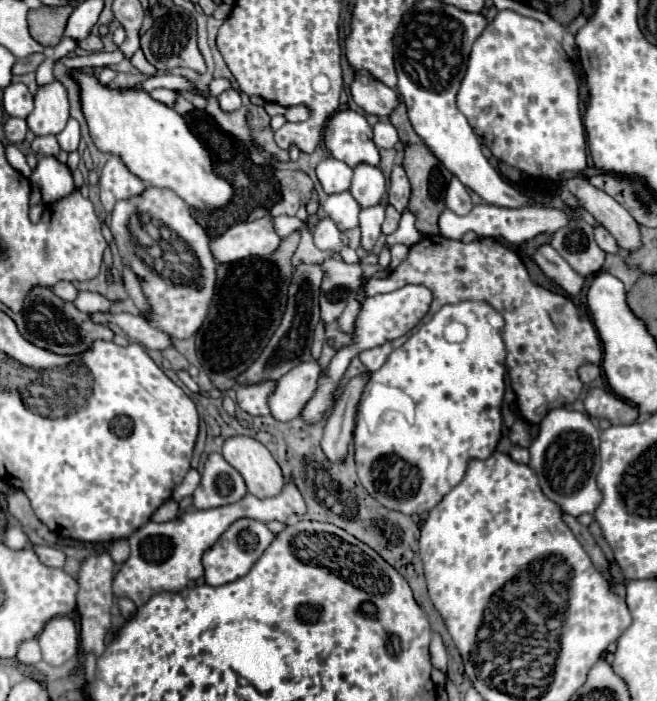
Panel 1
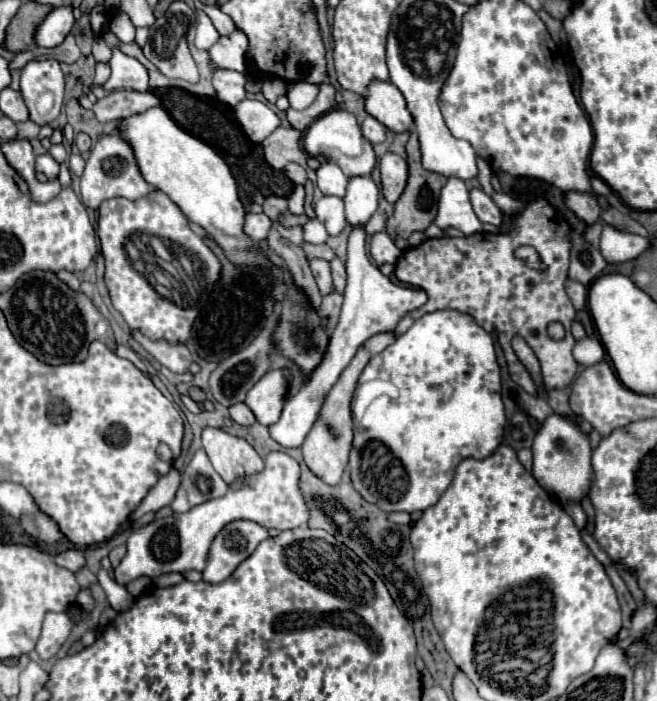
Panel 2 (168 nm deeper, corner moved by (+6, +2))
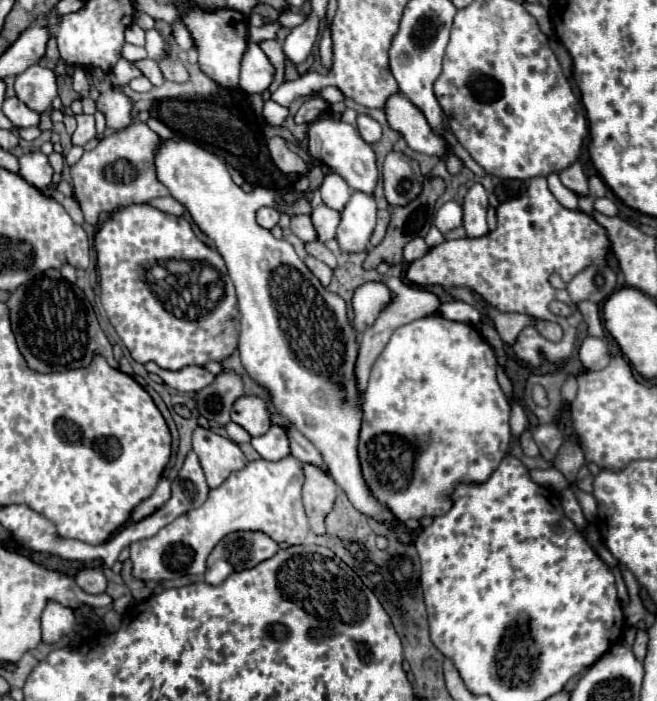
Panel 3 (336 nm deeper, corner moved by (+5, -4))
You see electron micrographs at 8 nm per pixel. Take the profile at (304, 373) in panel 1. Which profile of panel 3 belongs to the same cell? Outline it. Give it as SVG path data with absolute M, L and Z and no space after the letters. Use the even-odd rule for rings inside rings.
M241 396L233 404L231 410L231 422L245 428L251 436L261 436L271 428L269 422L269 410L265 406L265 400L257 396Z

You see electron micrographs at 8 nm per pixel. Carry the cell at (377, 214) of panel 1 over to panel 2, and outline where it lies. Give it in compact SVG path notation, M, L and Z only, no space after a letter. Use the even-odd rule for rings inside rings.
M362 224L352 228L352 232L348 236L348 258L346 258L348 284L346 284L346 292L344 292L344 304L342 304L342 312L340 312L340 322L336 324L334 332L330 332L330 342L322 356L322 362L316 366L312 376L308 376L308 380L300 388L300 392L284 404L280 420L270 426L272 438L278 444L282 444L284 448L302 446L306 434L310 432L310 428L324 404L324 396L330 392L332 384L336 384L340 372L350 364L350 360L356 354L356 350L360 348L360 344L364 344L364 340L372 338L374 334L392 332L408 312L420 308L428 300L428 296L422 288L406 288L406 286L394 284L388 276L384 276L378 270L376 264L372 264L368 260L366 236L368 234Z

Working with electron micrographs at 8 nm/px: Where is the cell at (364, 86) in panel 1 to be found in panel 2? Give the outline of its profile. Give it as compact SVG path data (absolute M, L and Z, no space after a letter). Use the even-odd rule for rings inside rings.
M372 82L362 96L364 110L392 132L408 132L412 118L402 92L390 82Z

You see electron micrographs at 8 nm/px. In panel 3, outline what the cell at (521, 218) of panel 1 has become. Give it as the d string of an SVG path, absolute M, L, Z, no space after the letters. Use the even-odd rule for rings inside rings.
M473 184L463 200L463 210L465 210L465 218L463 218L463 228L467 232L467 236L485 236L489 232L487 228L487 192L481 184Z

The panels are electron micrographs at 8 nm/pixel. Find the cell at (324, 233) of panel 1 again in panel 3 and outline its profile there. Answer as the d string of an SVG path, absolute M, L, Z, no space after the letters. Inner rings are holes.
M299 214L299 216L291 216L291 232L301 238L303 242L313 242L317 240L317 234L315 234L315 228L311 224L311 218L305 216L305 214Z

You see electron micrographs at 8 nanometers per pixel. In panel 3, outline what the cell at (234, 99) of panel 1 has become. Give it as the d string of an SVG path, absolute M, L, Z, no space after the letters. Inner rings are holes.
M189 6L181 12L181 22L189 30L193 38L193 46L199 54L199 68L213 78L223 88L235 88L239 84L239 66L241 58L247 50L247 16L229 10L229 8L217 8L217 10L203 10L201 6Z

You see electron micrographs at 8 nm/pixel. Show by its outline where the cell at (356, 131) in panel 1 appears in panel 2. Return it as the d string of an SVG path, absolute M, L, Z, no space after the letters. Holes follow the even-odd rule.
M330 110L324 116L320 116L304 132L304 150L310 156L324 156L328 162L338 164L346 176L370 176L376 164L372 144L362 136L356 116L348 110Z

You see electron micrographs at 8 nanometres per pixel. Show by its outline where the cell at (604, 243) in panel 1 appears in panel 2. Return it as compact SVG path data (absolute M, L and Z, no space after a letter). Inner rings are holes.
M568 192L564 196L568 210L572 210L586 226L594 226L602 208L598 206L598 200L594 194L578 194L578 192Z

